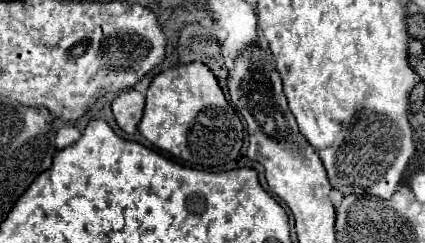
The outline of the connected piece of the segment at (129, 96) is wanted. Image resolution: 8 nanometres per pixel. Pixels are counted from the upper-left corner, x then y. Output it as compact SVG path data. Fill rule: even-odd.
M134 89L124 91L112 103L112 113L116 117L116 123L126 133L136 131L136 127L138 127L138 123L142 119L142 111L144 111L144 95L134 91Z

